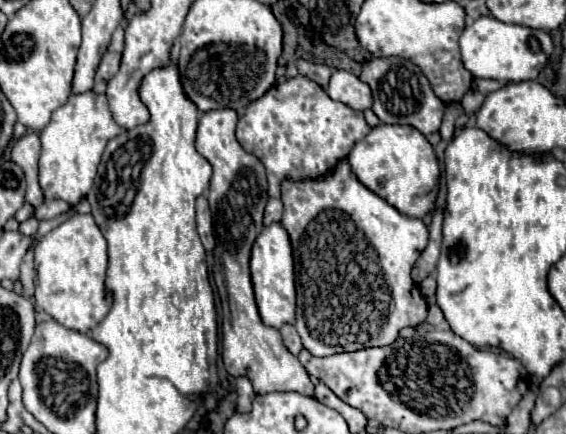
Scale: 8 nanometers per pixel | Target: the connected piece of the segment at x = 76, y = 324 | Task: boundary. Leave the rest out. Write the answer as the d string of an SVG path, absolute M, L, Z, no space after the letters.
M75 214L43 236L35 246L35 270L35 302L61 326L89 334L109 312L109 296L105 294L107 246L91 214Z

